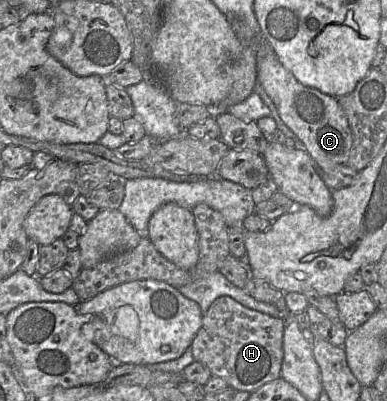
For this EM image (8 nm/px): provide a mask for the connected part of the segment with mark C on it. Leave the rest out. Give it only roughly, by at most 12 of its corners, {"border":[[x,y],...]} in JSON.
{"border":[[272,52],[258,81],[322,169],[347,164],[338,98],[303,86]]}

